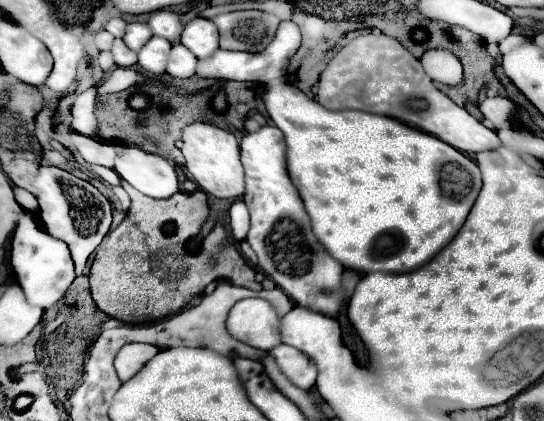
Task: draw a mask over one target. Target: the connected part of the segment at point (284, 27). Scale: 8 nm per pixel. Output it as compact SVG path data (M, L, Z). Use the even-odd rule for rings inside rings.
M291 20L281 22L277 32L275 32L275 40L269 42L269 46L259 52L259 54L249 54L249 52L229 52L229 50L217 50L213 56L203 58L197 62L197 76L201 78L217 78L217 80L239 80L239 82L261 82L267 84L269 80L283 76L287 72L287 64L289 58L297 52L301 44L301 32L299 26L293 24Z

